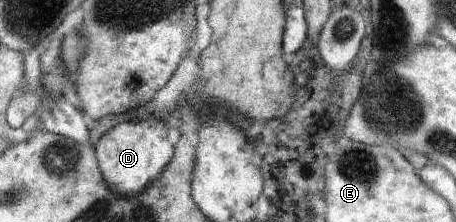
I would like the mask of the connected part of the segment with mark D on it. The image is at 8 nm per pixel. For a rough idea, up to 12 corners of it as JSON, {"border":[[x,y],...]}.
{"border":[[155,116],[127,120],[97,142],[123,197],[162,175],[173,145]]}

